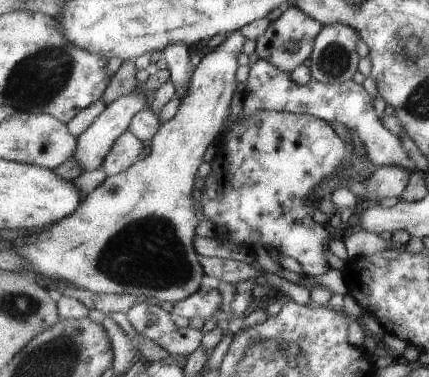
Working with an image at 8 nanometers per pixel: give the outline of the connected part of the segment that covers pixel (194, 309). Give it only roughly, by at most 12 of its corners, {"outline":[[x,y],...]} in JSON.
{"outline":[[202,286],[174,304],[171,313],[208,320],[223,305],[221,290]]}

